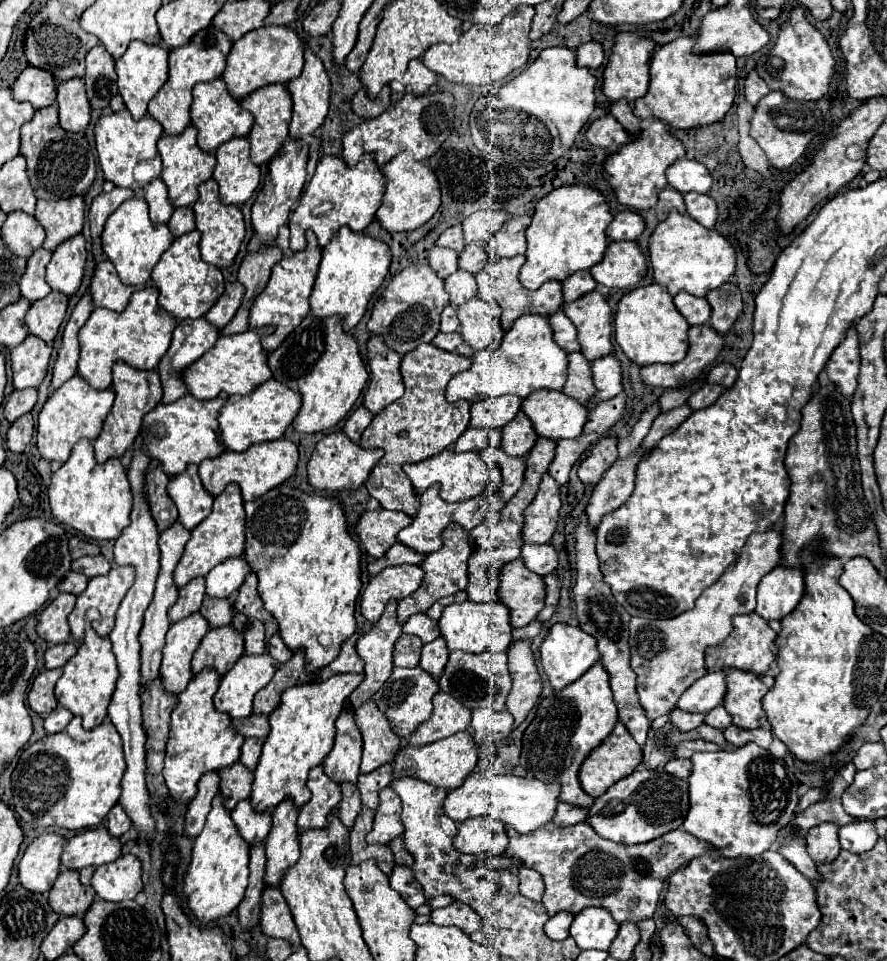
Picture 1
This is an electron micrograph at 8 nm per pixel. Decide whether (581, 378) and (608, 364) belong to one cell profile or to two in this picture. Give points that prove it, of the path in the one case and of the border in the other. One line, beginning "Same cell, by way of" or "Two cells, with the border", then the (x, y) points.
Two cells, with the border (586, 406), (588, 405), (588, 402), (592, 399), (592, 396), (595, 396), (596, 393), (594, 377), (592, 374), (592, 362)

